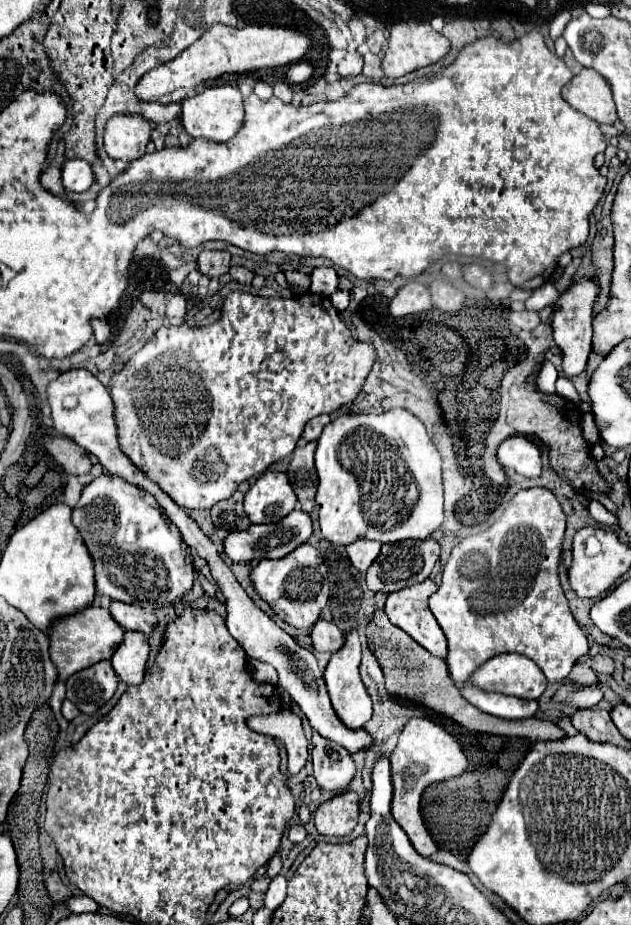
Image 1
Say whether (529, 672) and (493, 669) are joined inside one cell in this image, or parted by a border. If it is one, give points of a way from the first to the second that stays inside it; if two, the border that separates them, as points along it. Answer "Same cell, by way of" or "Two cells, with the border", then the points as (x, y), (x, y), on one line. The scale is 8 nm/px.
Same cell, by way of (509, 666)

